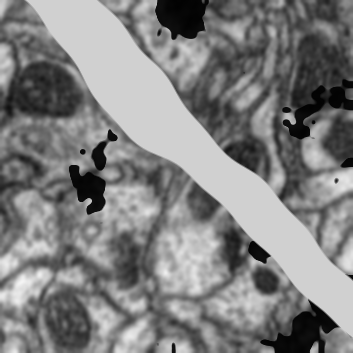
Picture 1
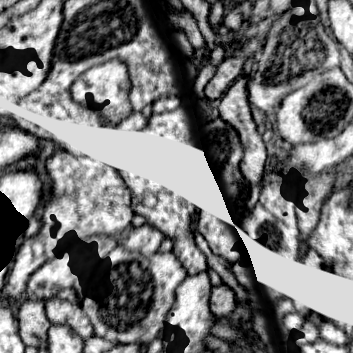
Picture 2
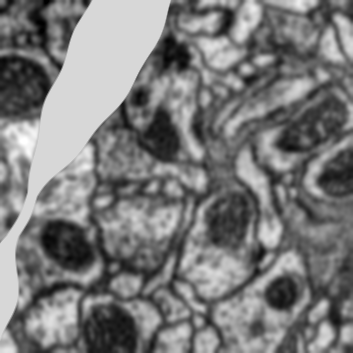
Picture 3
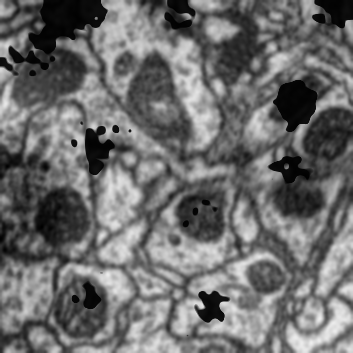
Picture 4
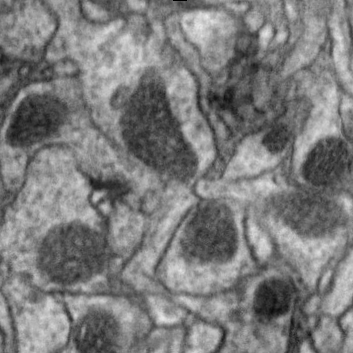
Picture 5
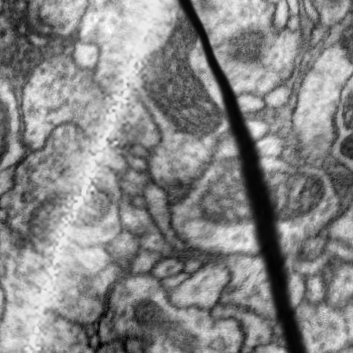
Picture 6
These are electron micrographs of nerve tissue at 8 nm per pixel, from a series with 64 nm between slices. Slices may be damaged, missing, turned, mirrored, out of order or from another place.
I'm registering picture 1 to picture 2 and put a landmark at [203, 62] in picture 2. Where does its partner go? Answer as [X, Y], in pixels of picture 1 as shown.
[243, 69]

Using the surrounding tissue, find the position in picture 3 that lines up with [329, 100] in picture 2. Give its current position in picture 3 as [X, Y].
[352, 165]

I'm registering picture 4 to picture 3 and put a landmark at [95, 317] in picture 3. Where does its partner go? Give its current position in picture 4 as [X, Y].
[71, 288]

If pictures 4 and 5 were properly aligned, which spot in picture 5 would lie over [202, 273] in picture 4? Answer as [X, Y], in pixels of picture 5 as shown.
[216, 293]

